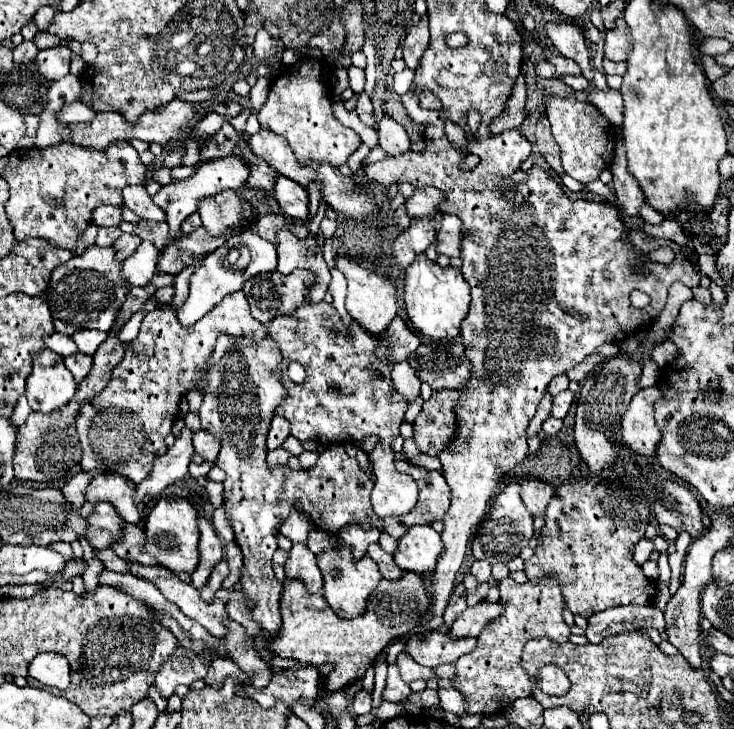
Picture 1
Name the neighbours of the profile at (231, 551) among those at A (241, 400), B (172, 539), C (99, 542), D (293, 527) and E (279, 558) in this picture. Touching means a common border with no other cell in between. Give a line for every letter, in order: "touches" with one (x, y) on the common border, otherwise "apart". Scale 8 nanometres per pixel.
A: touches (242, 561)
B: apart
C: apart
D: apart
E: apart

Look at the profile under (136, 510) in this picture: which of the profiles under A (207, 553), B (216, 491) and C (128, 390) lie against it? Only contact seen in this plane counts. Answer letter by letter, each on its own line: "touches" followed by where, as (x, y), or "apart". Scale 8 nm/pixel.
A: apart
B: apart
C: touches (124, 476)

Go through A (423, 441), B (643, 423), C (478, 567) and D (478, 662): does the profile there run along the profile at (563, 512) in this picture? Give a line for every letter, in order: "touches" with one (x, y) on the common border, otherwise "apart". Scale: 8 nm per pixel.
A: apart
B: touches (643, 454)
C: apart
D: touches (555, 581)

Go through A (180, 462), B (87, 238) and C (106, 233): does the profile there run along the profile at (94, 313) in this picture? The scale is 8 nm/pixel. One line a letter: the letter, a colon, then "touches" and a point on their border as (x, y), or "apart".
A: apart
B: touches (85, 250)
C: touches (103, 246)

